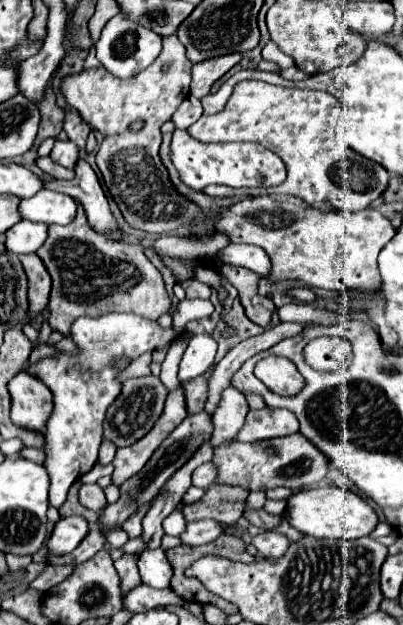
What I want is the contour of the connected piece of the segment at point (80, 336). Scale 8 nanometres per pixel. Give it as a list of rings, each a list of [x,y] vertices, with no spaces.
[[[109,313],[105,317],[81,317],[73,323],[71,335],[77,345],[77,355],[67,355],[59,351],[55,357],[43,359],[35,365],[27,365],[25,369],[39,377],[53,393],[55,407],[47,421],[47,443],[45,443],[45,467],[51,477],[49,503],[59,509],[65,499],[69,487],[87,473],[97,463],[97,451],[103,439],[103,417],[107,407],[121,393],[121,383],[115,381],[119,371],[111,369],[111,359],[117,355],[125,355],[129,359],[137,359],[145,351],[153,351],[171,341],[173,329],[161,329],[157,321],[149,321],[129,313]]]

